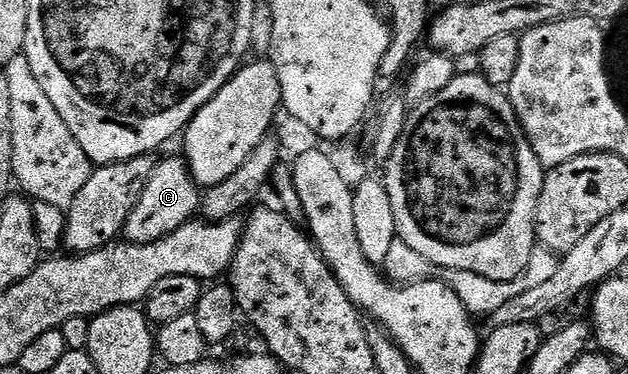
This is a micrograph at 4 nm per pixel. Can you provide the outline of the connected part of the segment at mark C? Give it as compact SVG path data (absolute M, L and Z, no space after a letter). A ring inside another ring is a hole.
M179 155L176 156L170 157L169 160L161 159L156 165L154 174L150 174L150 182L146 182L134 210L130 210L130 218L124 224L122 236L127 243L158 242L158 238L174 234L174 230L178 230L197 215L201 189L193 180L187 163Z

